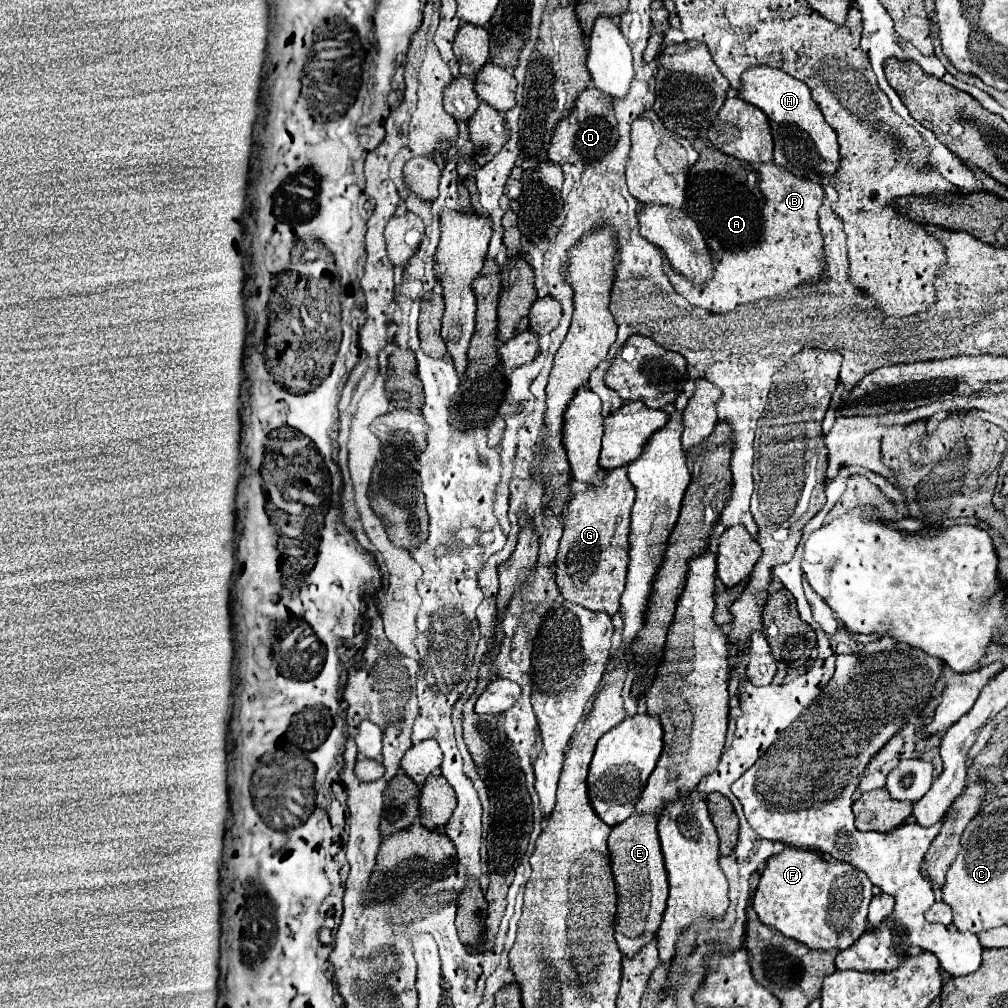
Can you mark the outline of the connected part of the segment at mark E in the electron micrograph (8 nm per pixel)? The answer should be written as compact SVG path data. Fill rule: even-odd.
M634 814L628 820L624 820L624 824L612 828L608 838L610 862L612 862L616 894L618 894L614 936L620 952L626 958L636 956L640 948L644 948L646 944L650 944L650 940L656 938L666 908L668 880L666 880L666 868L664 868L656 822L658 822L656 816Z

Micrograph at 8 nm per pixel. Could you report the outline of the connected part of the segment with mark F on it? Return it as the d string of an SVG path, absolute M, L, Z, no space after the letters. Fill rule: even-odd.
M786 848L768 858L752 900L758 918L784 936L810 948L846 950L866 932L872 896L872 882L858 868L838 860L824 860L814 850Z

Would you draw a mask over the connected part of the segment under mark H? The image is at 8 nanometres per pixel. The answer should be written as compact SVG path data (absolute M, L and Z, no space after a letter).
M756 66L742 74L740 98L766 112L774 136L774 164L788 168L794 176L814 178L814 174L836 174L840 168L840 146L836 130L824 120L820 106L812 100L804 82L786 76L770 66Z

